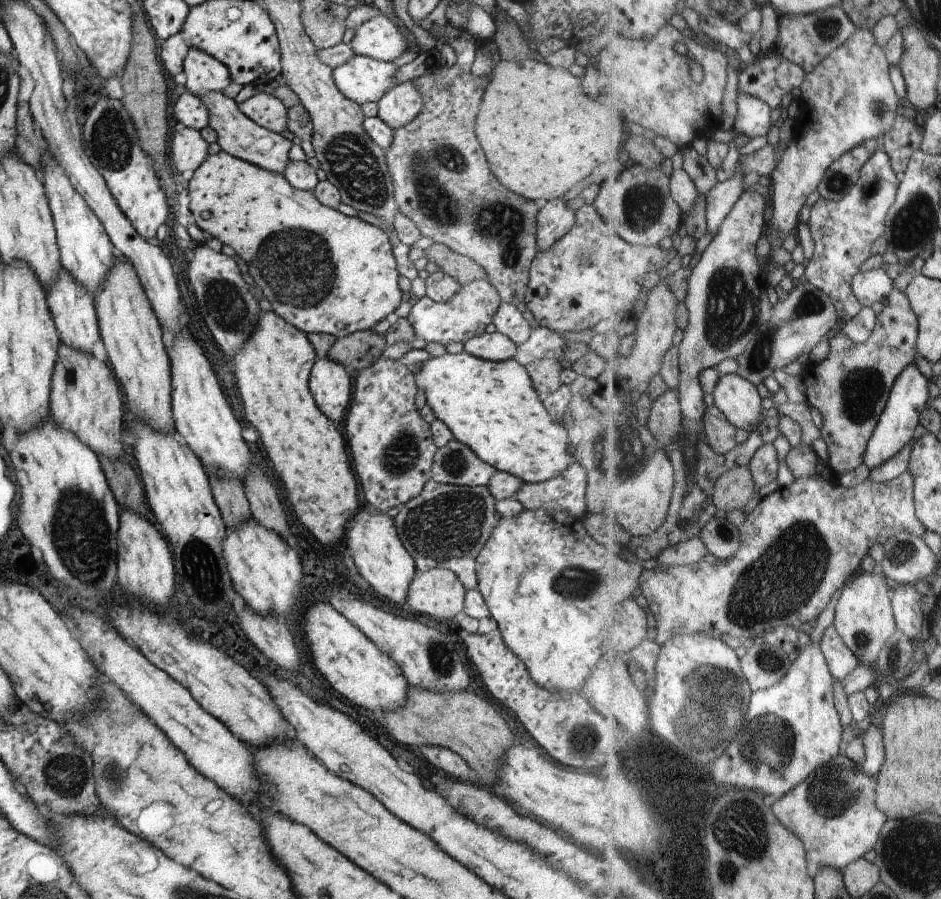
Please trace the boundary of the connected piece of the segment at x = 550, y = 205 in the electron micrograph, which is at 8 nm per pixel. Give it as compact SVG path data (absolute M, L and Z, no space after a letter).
M562 198L542 203L537 215L537 248L548 251L568 233L576 223L576 203L566 203Z

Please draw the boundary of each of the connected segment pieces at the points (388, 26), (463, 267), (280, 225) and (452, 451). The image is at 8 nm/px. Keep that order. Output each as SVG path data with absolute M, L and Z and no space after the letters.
M380 14L354 30L349 46L356 55L392 62L406 50L413 49L412 44L412 37L404 40L392 20Z
M434 242L425 250L428 261L435 262L445 274L448 274L460 287L473 281L487 279L488 276L478 264L470 258L452 251L444 244Z
M220 151L214 155L208 155L206 160L194 171L192 179L189 180L189 198L190 203L187 212L195 219L196 225L202 230L206 230L210 236L220 240L225 250L231 254L240 256L248 264L248 275L253 279L253 284L248 284L248 290L258 298L267 297L268 304L271 304L274 311L280 318L293 324L302 332L332 334L336 339L348 336L356 331L372 329L378 322L386 318L388 314L395 312L396 308L402 302L402 290L398 286L398 272L396 258L393 252L392 242L384 230L375 225L363 221L359 217L347 217L338 209L334 210L324 206L314 196L314 190L302 190L294 188L283 174L268 172L256 164L250 164L245 160L240 160L226 151Z
M451 439L445 446L437 448L429 478L437 484L488 487L489 479L496 472L468 446Z

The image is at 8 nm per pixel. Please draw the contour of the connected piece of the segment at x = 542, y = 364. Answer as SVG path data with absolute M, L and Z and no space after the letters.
M553 359L536 360L525 367L529 380L532 380L533 388L542 402L546 396L553 394L564 384L562 373L565 369L562 361Z

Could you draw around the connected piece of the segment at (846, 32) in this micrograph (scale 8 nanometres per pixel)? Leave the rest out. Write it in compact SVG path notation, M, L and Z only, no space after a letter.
M844 6L833 7L815 14L786 15L777 51L785 58L800 64L808 73L812 73L824 60L855 36L858 30L859 27L848 15Z

